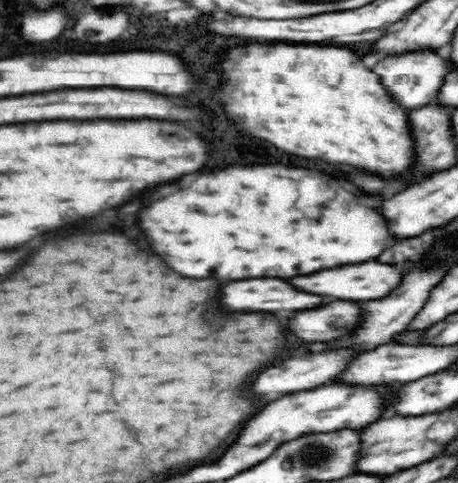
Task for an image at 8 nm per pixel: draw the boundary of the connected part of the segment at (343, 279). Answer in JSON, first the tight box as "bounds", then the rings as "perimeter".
{"bounds":[289,261,401,301],"perimeter":[[[365,261],[365,263],[357,263],[357,265],[341,265],[341,267],[333,267],[333,269],[323,269],[311,275],[297,275],[291,277],[289,283],[293,287],[297,287],[299,291],[307,291],[307,293],[315,293],[315,295],[327,295],[327,297],[335,297],[335,299],[353,299],[353,301],[365,301],[365,299],[381,299],[385,297],[385,293],[389,293],[391,289],[395,289],[401,283],[401,273],[399,269],[385,265],[385,263],[377,263],[377,261]]]}

